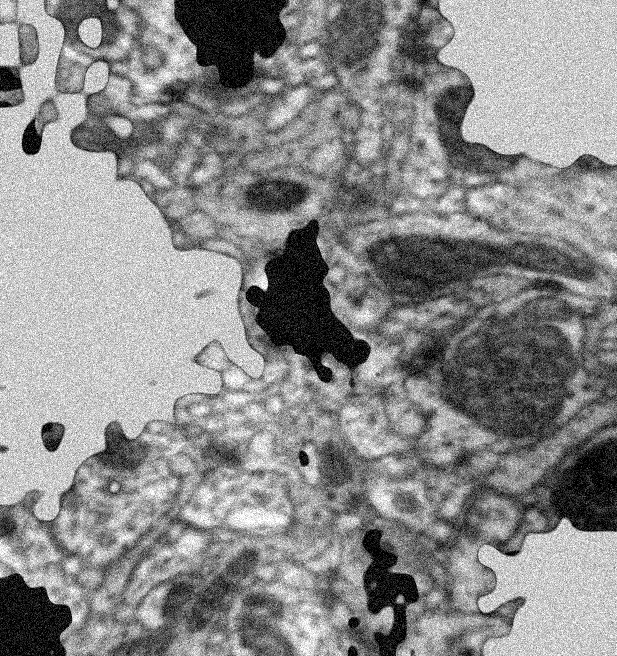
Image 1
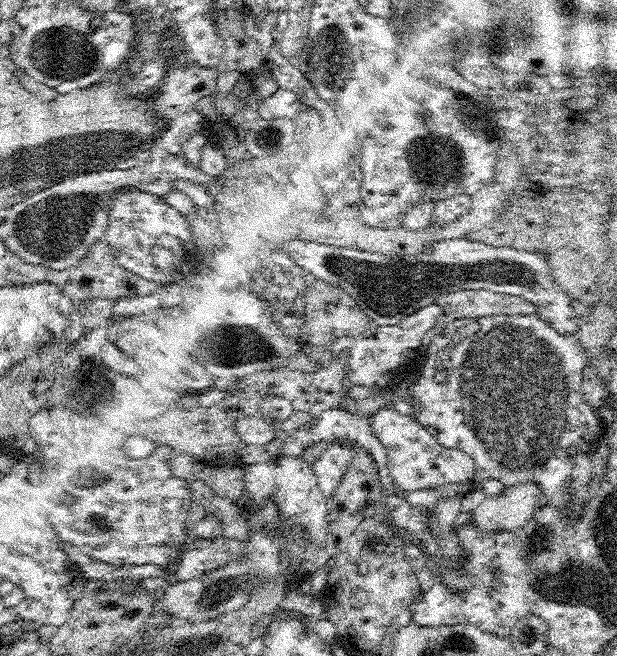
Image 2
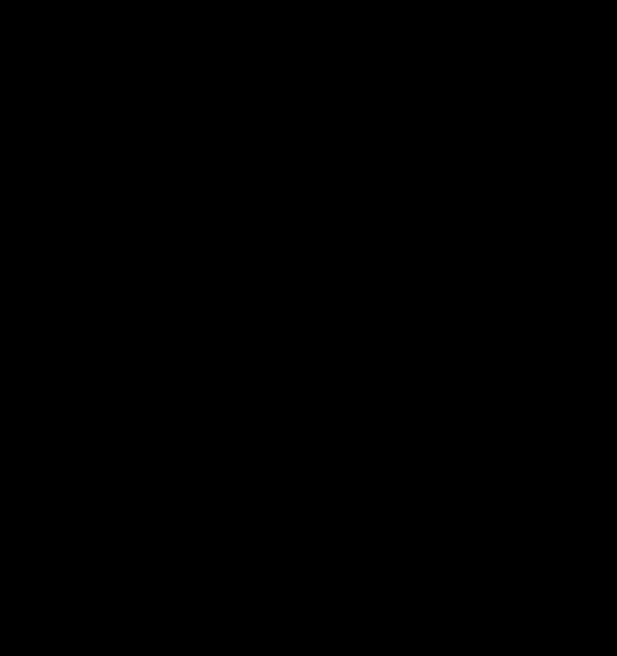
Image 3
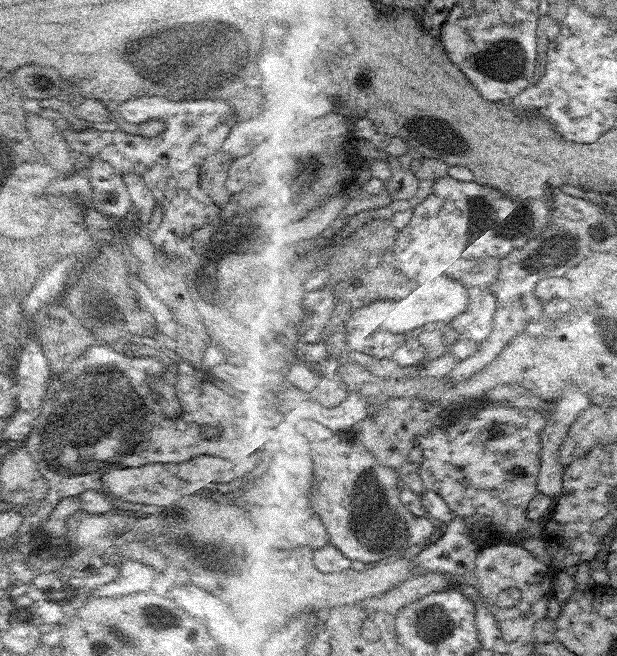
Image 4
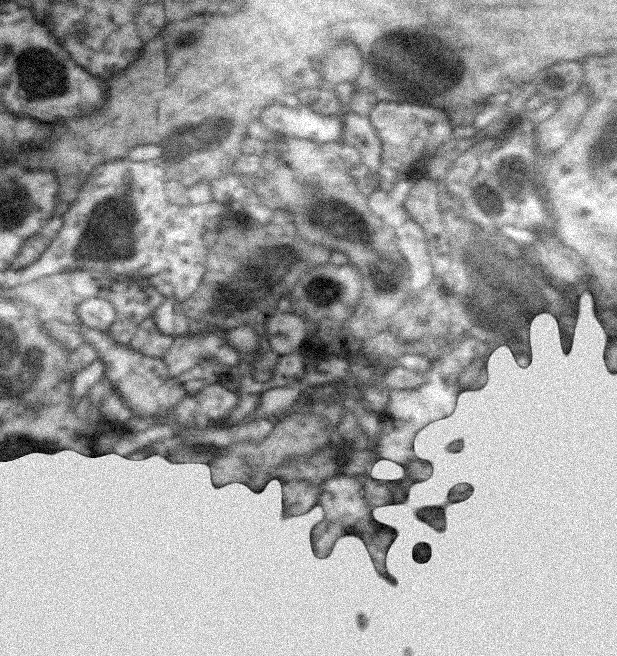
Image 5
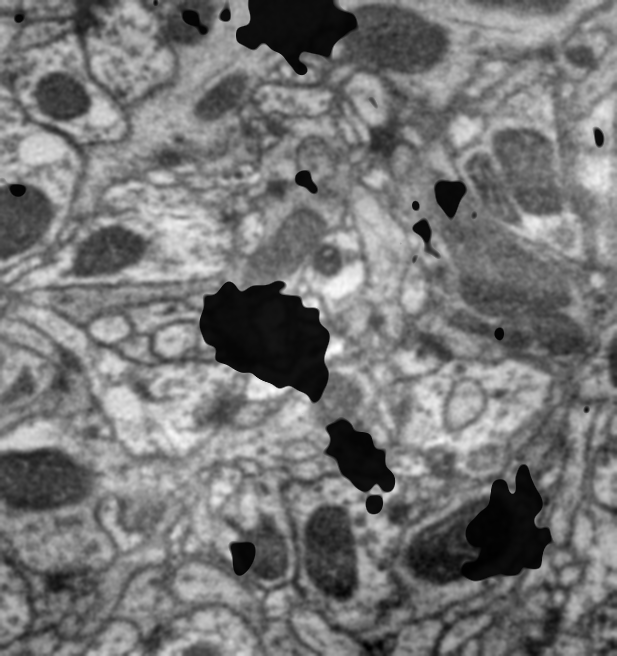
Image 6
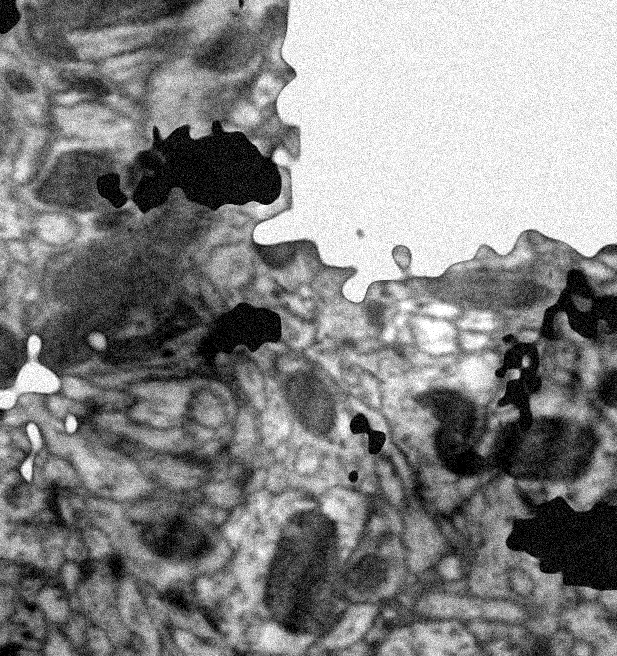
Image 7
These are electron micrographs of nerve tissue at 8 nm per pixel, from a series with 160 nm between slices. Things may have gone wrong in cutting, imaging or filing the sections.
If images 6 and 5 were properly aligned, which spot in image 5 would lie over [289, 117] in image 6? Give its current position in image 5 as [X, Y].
[298, 140]

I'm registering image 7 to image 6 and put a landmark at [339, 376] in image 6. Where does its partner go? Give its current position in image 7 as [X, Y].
[310, 382]

